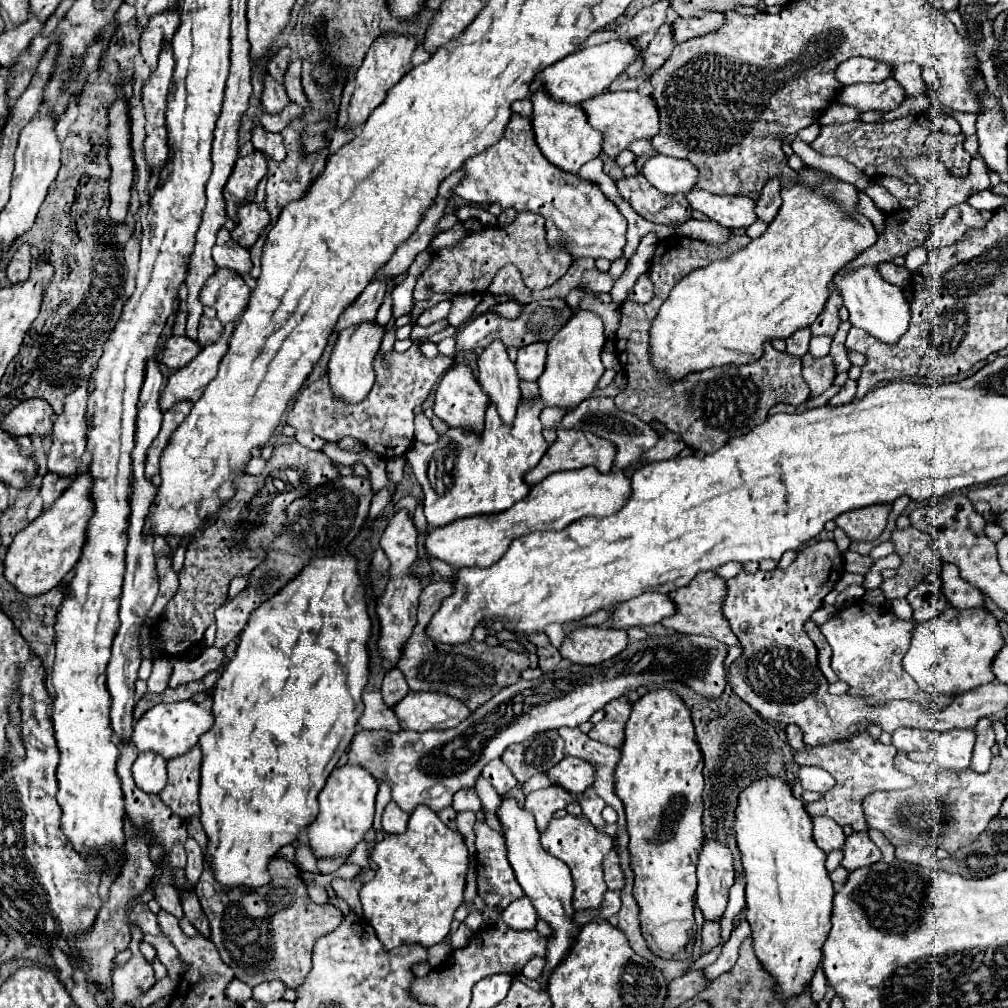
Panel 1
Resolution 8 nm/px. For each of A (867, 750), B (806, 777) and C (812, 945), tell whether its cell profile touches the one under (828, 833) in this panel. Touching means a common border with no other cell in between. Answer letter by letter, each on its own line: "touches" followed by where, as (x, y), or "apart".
A: touches (829, 817)
B: apart
C: touches (814, 840)

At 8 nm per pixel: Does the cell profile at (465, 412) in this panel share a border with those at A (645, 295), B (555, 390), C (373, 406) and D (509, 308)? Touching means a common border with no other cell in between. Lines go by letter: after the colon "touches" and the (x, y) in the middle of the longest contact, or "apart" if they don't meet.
A: apart
B: apart
C: touches (444, 372)
D: apart

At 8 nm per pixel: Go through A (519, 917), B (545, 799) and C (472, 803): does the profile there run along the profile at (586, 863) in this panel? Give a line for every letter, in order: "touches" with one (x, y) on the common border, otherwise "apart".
A: apart
B: touches (546, 826)
C: apart

